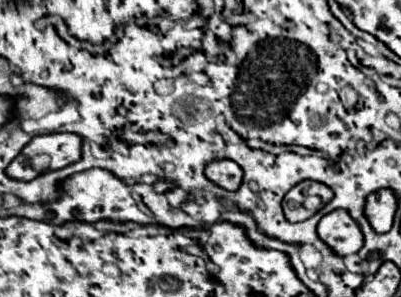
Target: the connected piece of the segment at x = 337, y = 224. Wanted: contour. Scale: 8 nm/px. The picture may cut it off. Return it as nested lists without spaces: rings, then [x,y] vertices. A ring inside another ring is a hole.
[[[343,209],[325,215],[317,225],[317,235],[339,257],[353,255],[363,247],[363,235],[359,233],[359,227]]]

